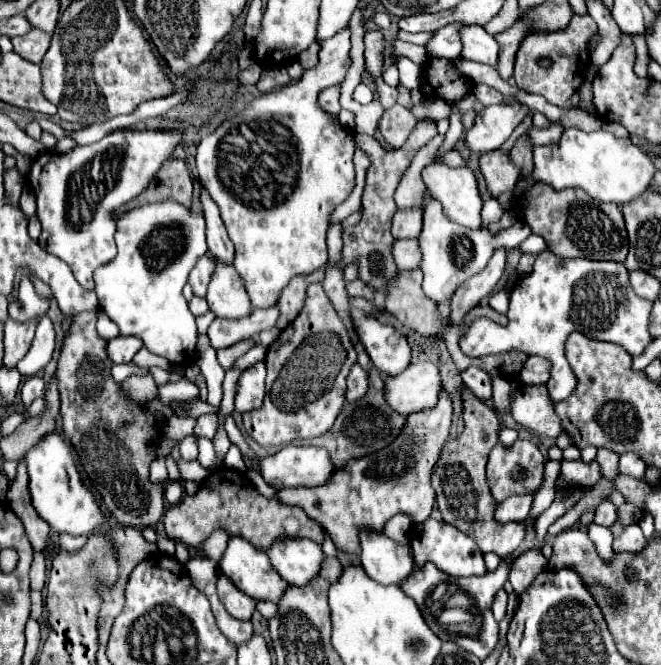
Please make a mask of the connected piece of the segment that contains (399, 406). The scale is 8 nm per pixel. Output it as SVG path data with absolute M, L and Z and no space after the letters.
M419 361L415 365L409 365L399 375L385 377L383 397L393 411L409 415L433 407L435 397L439 395L439 387L441 375L437 363Z

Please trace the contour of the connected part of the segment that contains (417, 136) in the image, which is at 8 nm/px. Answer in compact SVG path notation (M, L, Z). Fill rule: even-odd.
M431 119L419 121L415 125L415 129L411 131L411 135L407 137L405 145L401 145L399 149L393 149L393 151L383 149L379 145L379 141L371 135L365 135L365 133L355 135L355 147L365 151L373 165L367 169L367 175L365 175L361 221L353 229L349 229L349 235L343 235L343 267L347 267L347 263L357 259L359 261L359 279L373 285L373 289L377 289L377 291L383 291L383 283L387 283L387 279L391 279L391 275L395 275L395 271L397 271L395 263L391 263L391 243L395 241L391 235L391 217L397 211L397 205L393 201L395 189L397 189L401 177L405 175L407 167L411 165L415 153L423 145L427 145L435 135L437 135L437 123Z

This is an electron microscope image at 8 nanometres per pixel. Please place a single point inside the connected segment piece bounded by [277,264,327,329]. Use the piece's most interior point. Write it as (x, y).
(291, 299)

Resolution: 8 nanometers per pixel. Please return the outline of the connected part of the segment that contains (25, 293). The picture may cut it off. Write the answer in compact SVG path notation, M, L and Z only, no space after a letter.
M19 283L17 301L9 303L9 317L15 321L29 321L33 317L43 317L49 309L49 297L35 291L33 283Z

